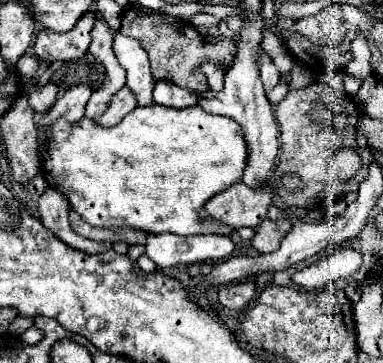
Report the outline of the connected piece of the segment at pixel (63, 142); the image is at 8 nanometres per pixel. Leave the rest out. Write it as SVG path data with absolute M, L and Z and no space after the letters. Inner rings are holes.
M158 104L136 108L112 128L102 128L90 118L76 124L54 122L48 154L44 156L46 182L62 192L70 206L96 228L140 228L148 234L172 233L178 236L229 235L233 229L209 216L202 208L206 200L242 180L248 164L248 144L242 126L228 116L204 112L200 106L182 110Z

